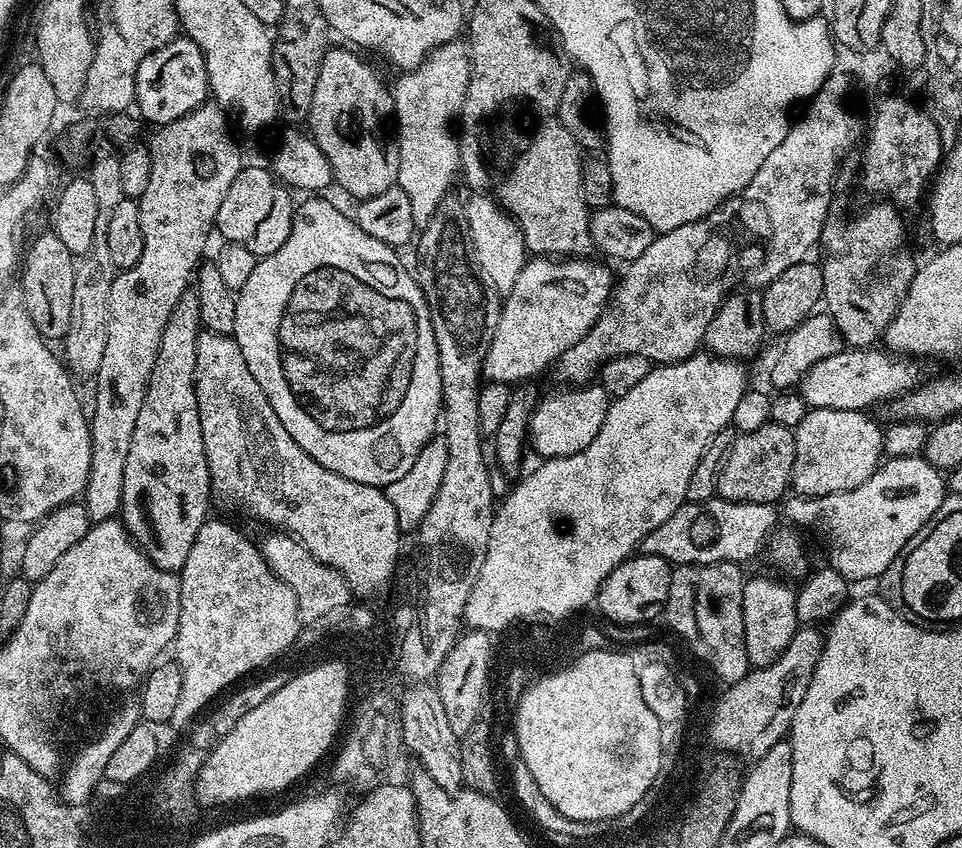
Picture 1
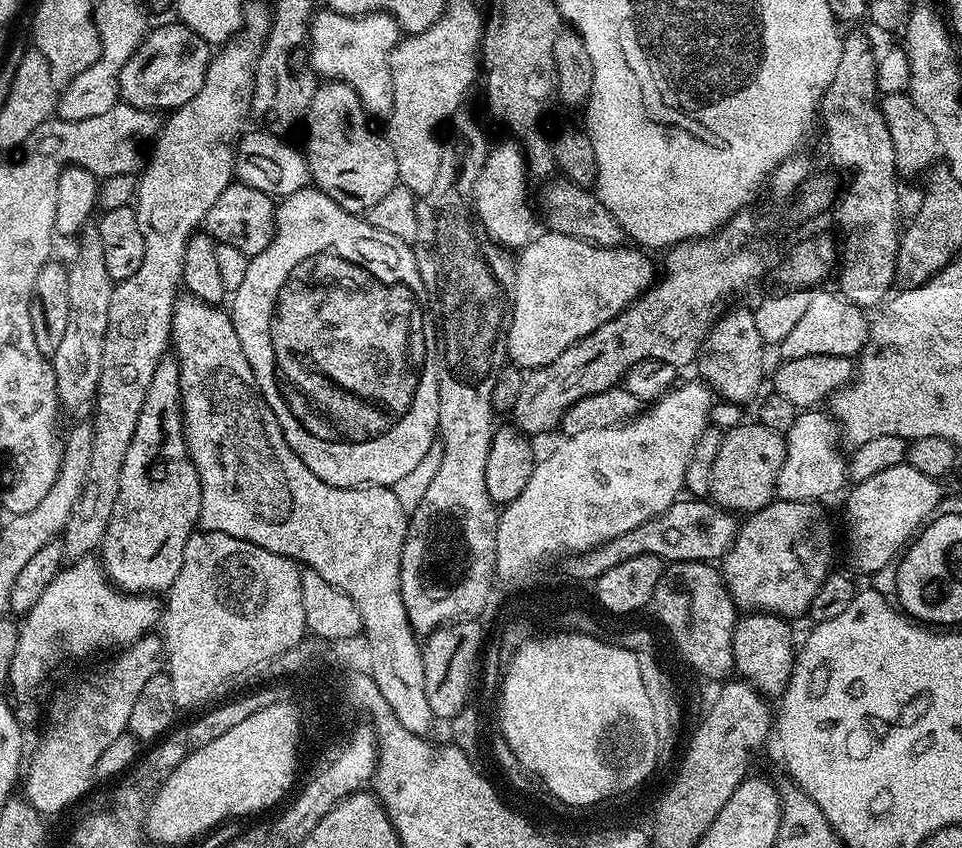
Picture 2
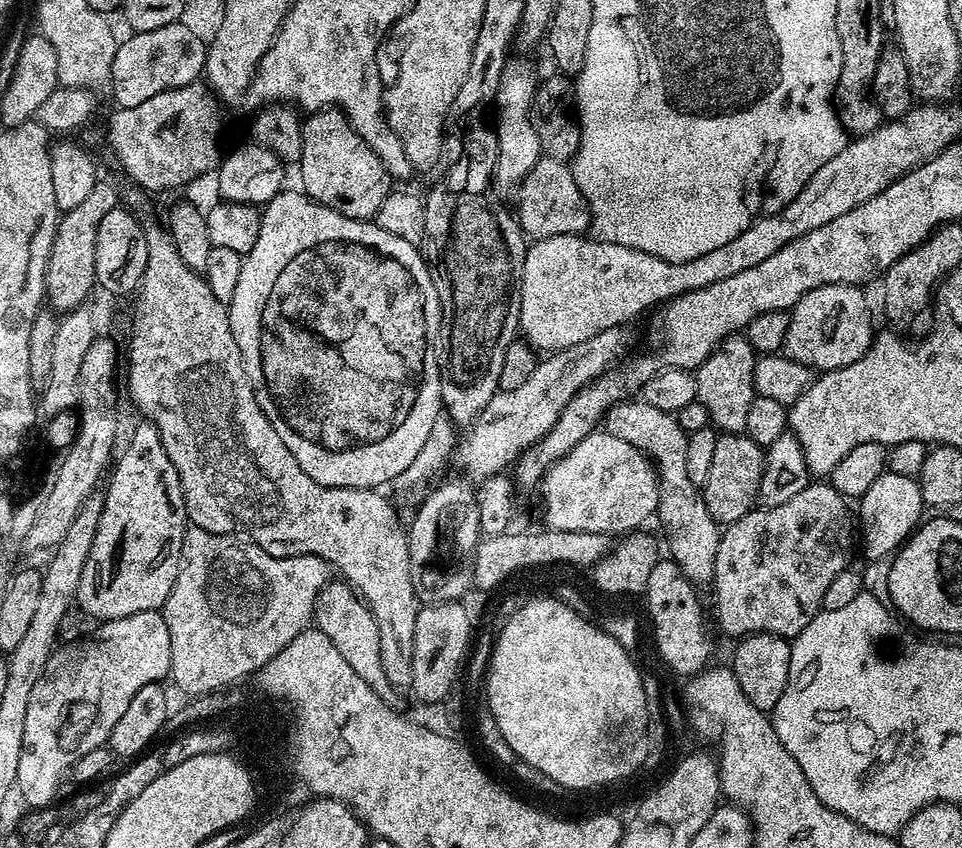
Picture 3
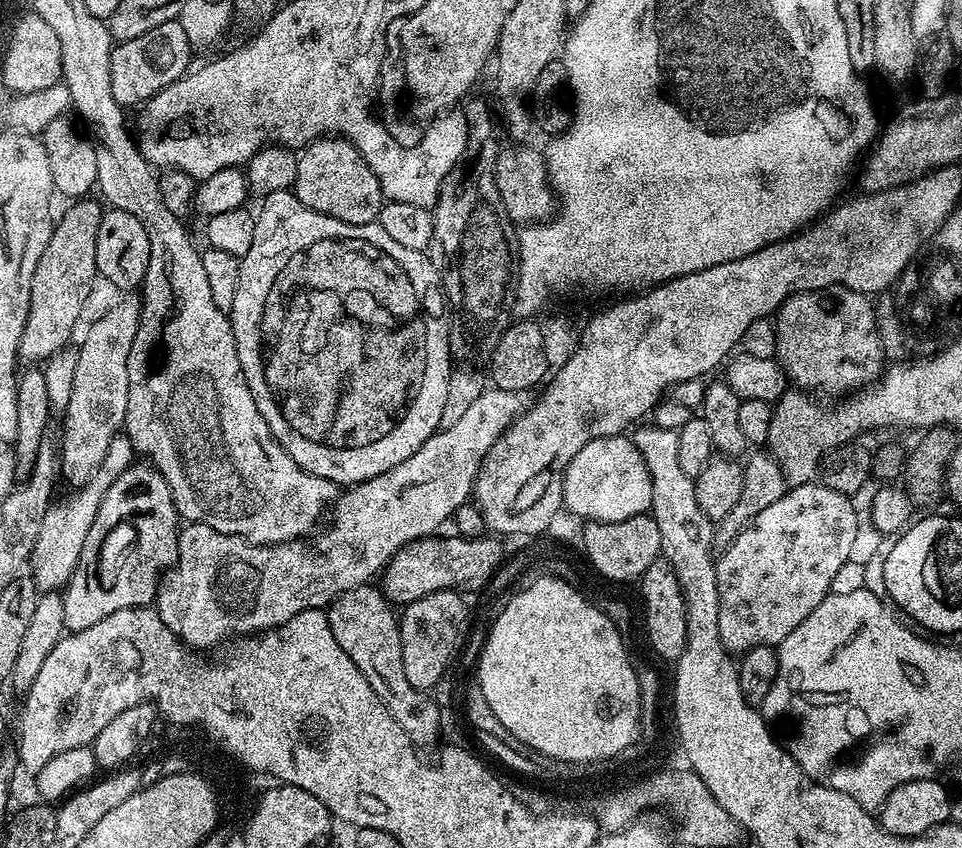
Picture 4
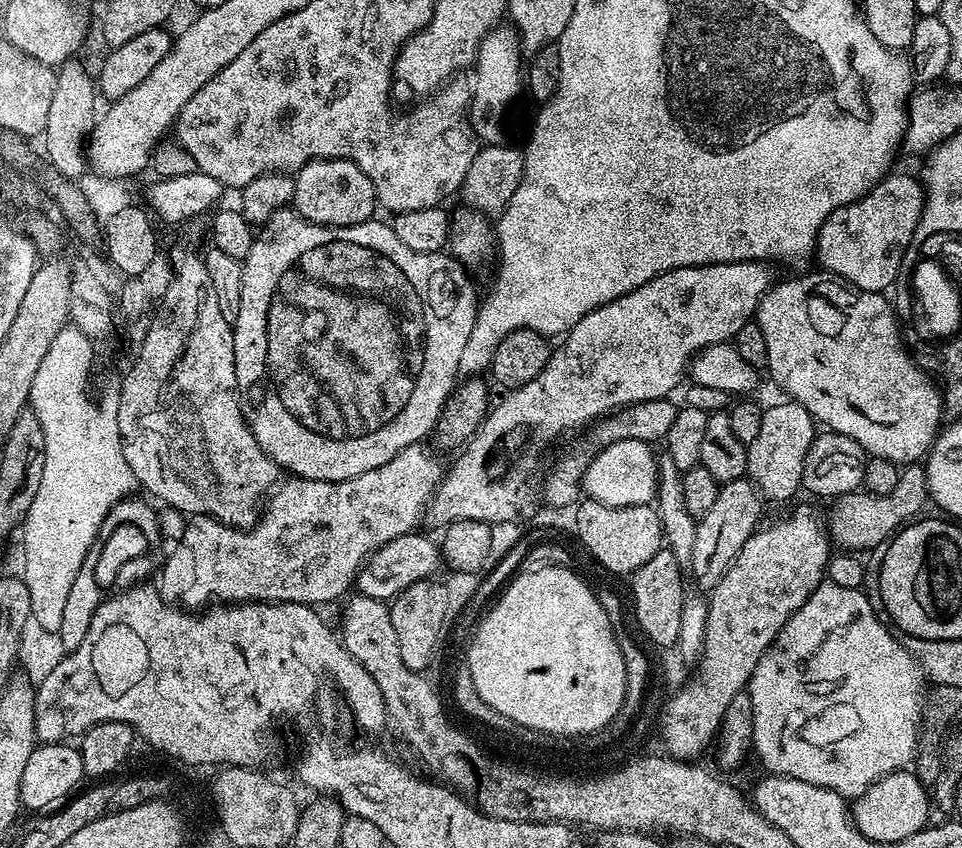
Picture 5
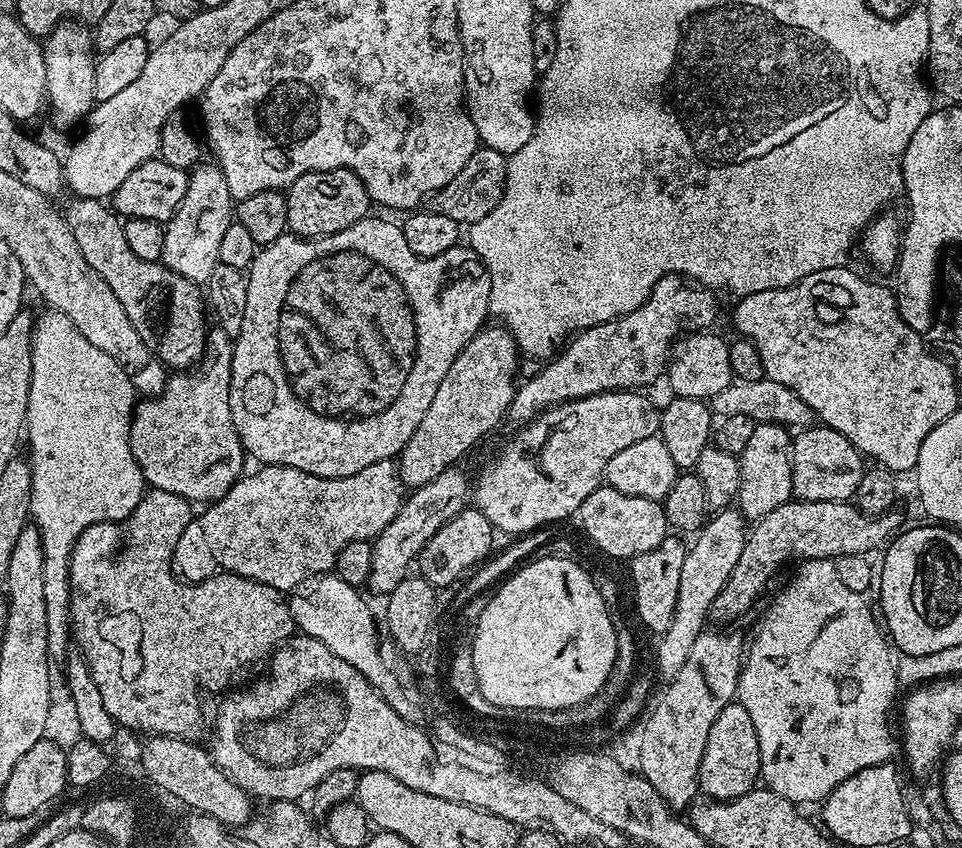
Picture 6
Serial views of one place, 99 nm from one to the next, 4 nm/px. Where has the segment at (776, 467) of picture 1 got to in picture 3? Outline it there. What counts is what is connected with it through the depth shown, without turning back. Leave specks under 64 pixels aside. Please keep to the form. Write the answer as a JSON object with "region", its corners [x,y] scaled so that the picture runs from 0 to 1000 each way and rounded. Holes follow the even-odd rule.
{"region":[[[773,509],[745,513],[742,521],[742,541],[738,544],[738,559],[734,559],[734,568],[730,572],[734,601],[738,601],[745,618],[756,620],[767,616],[767,611],[787,598],[795,537],[795,529]]]}

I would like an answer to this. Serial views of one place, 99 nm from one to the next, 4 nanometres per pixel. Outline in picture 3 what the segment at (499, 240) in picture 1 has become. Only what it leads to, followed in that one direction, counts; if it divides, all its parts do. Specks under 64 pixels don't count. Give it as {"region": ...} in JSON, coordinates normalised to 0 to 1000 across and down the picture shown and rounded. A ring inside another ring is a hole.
{"region":[[[529,70],[522,83],[522,97],[518,97],[518,111],[514,124],[514,150],[518,163],[518,191],[516,192],[517,218],[521,217],[529,224],[535,223],[551,205],[551,200],[563,183],[559,158],[555,158],[555,149],[551,149],[551,125],[555,120],[555,111],[559,98],[559,88],[549,71]]]}

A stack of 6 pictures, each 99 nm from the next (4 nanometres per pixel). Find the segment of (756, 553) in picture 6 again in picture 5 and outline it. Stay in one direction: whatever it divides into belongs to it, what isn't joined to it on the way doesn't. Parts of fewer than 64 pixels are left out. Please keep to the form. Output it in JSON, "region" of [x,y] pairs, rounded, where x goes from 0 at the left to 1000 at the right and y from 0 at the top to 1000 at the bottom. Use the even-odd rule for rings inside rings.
{"region":[[[955,546],[941,548],[936,558],[933,573],[929,573],[929,578],[925,578],[925,583],[920,585],[910,585],[906,580],[891,578],[866,588],[861,613],[859,608],[859,621],[864,640],[870,647],[880,649],[887,653],[898,653],[901,646],[914,647],[920,639],[926,638],[932,626],[951,612],[960,594],[964,596],[965,566],[960,553],[962,551]]]}

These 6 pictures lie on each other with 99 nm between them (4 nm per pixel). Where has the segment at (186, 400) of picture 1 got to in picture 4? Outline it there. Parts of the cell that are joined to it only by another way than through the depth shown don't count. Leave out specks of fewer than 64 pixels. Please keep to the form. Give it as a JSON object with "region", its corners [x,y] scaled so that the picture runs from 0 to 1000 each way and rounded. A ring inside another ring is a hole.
{"region":[[[139,545],[127,554],[98,606],[81,667],[65,695],[68,742],[75,748],[89,744],[123,719],[155,716],[166,678],[187,659],[186,638],[183,598],[173,564],[153,545]]]}

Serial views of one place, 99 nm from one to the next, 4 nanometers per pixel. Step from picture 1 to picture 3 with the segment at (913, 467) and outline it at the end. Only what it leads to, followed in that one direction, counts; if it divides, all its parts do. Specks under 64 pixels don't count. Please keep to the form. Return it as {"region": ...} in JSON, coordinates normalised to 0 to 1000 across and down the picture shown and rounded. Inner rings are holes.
{"region":[[[920,555],[901,580],[895,586],[894,608],[892,604],[892,613],[896,616],[896,627],[898,630],[898,639],[902,649],[901,657],[911,659],[913,657],[924,657],[930,652],[950,627],[957,614],[960,606],[962,593],[958,587],[955,570],[946,561],[929,559],[925,555]]]}

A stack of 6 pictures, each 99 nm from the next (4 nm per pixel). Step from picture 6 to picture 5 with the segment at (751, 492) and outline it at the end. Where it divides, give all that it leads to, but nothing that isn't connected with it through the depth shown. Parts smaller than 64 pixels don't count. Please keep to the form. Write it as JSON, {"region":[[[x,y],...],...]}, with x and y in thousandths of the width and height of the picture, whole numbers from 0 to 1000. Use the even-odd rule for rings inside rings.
{"region":[[[833,476],[797,478],[792,488],[792,504],[788,506],[788,517],[777,524],[777,565],[786,572],[791,586],[798,590],[819,590],[827,579],[832,580],[835,568],[835,550],[839,532],[850,513],[850,501]]]}

